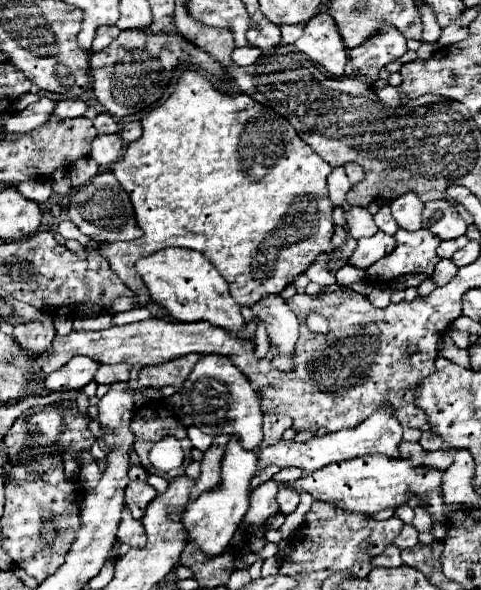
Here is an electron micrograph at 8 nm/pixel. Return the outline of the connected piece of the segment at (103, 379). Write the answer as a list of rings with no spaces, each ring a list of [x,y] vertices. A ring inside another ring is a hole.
[[[103,365],[95,375],[95,383],[119,383],[119,381],[129,381],[129,367]]]

